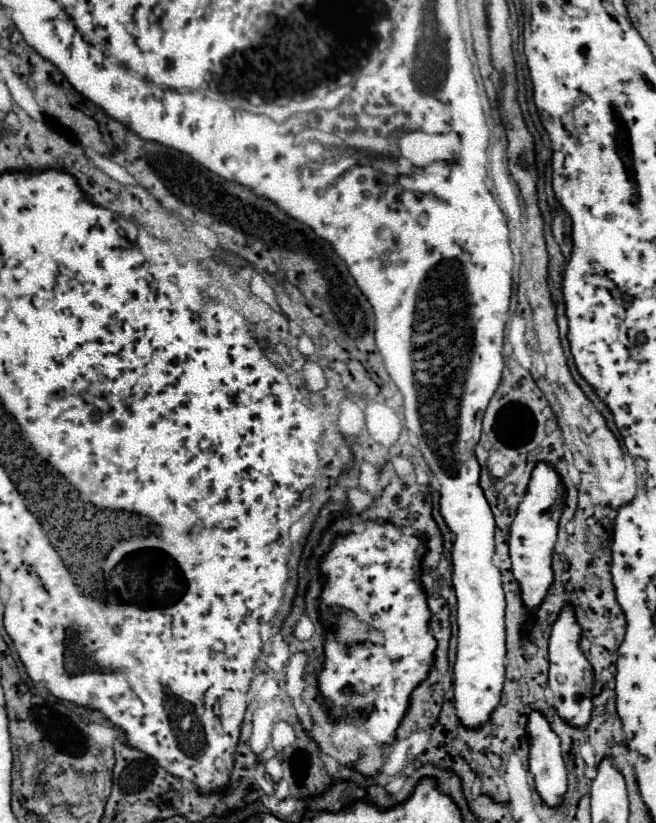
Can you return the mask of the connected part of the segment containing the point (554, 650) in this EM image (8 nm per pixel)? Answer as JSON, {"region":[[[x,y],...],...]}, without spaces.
{"region":[[[566,605],[558,621],[554,623],[550,635],[550,689],[554,693],[554,709],[560,715],[560,719],[572,727],[586,727],[592,711],[594,673],[592,665],[578,647],[578,639],[580,639],[580,625],[574,619],[572,607]]]}

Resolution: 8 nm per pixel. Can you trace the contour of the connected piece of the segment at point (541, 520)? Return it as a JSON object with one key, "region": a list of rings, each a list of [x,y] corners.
{"region":[[[544,463],[536,465],[536,469],[532,471],[532,481],[528,485],[528,493],[524,495],[524,499],[518,507],[518,513],[510,527],[510,539],[508,539],[512,573],[520,585],[524,607],[532,611],[532,617],[522,625],[522,629],[532,629],[534,619],[536,619],[534,613],[540,607],[542,599],[546,597],[546,593],[554,581],[552,555],[554,555],[558,519],[560,519],[560,513],[564,507],[564,499],[566,499],[566,487],[564,487],[562,479],[558,477],[558,473]]]}

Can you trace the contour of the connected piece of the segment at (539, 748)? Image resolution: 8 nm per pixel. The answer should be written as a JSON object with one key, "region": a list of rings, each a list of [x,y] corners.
{"region":[[[530,713],[530,773],[534,775],[536,791],[548,807],[558,807],[566,793],[566,765],[560,755],[560,739],[552,733],[542,713]]]}

